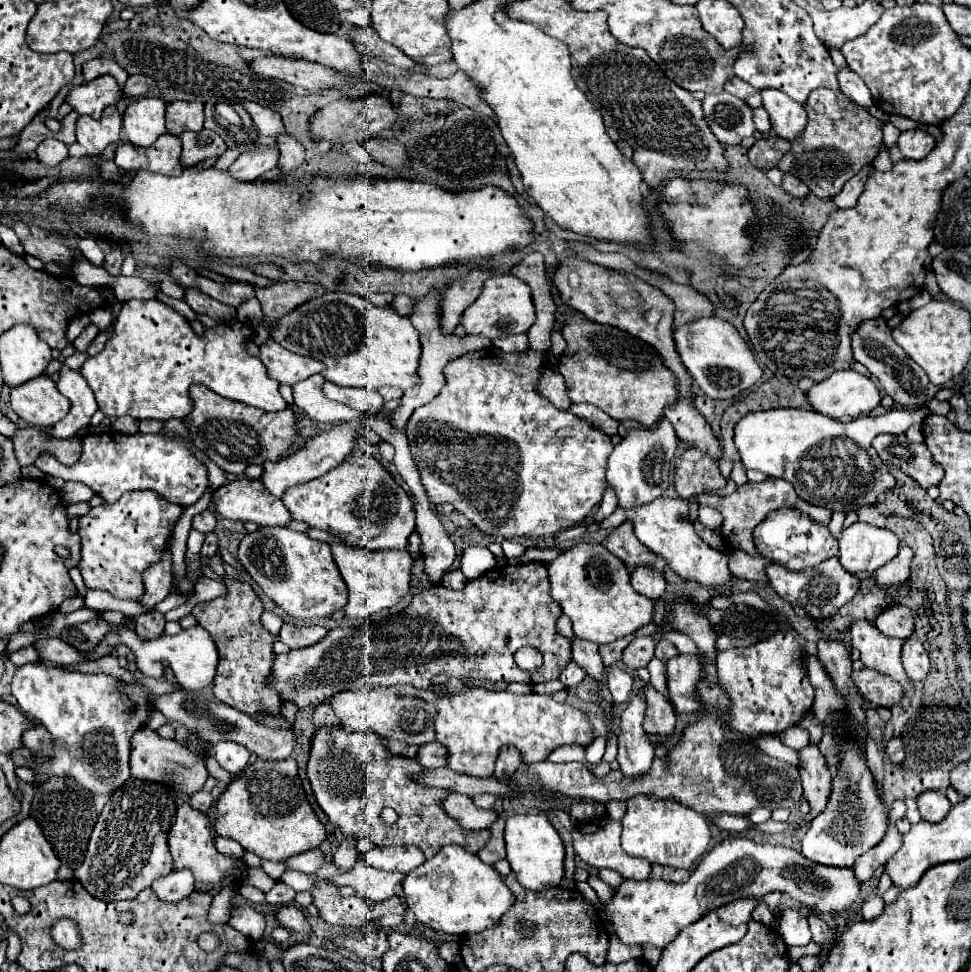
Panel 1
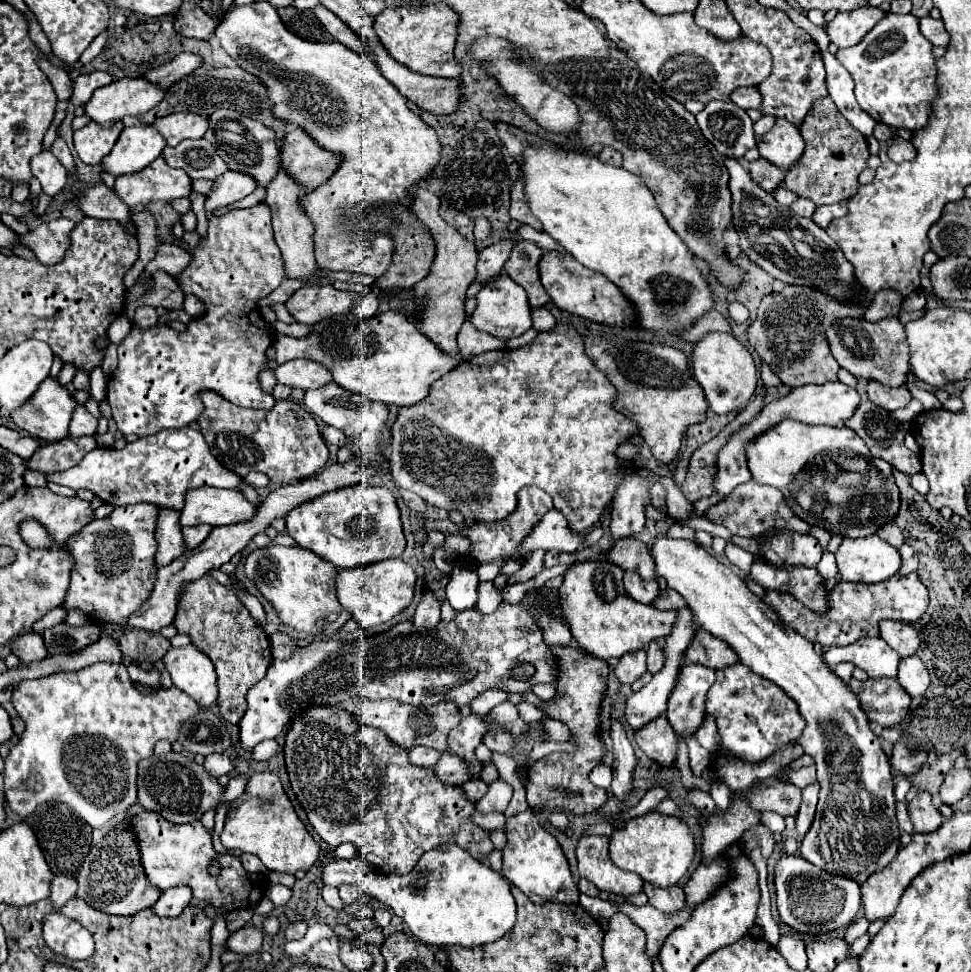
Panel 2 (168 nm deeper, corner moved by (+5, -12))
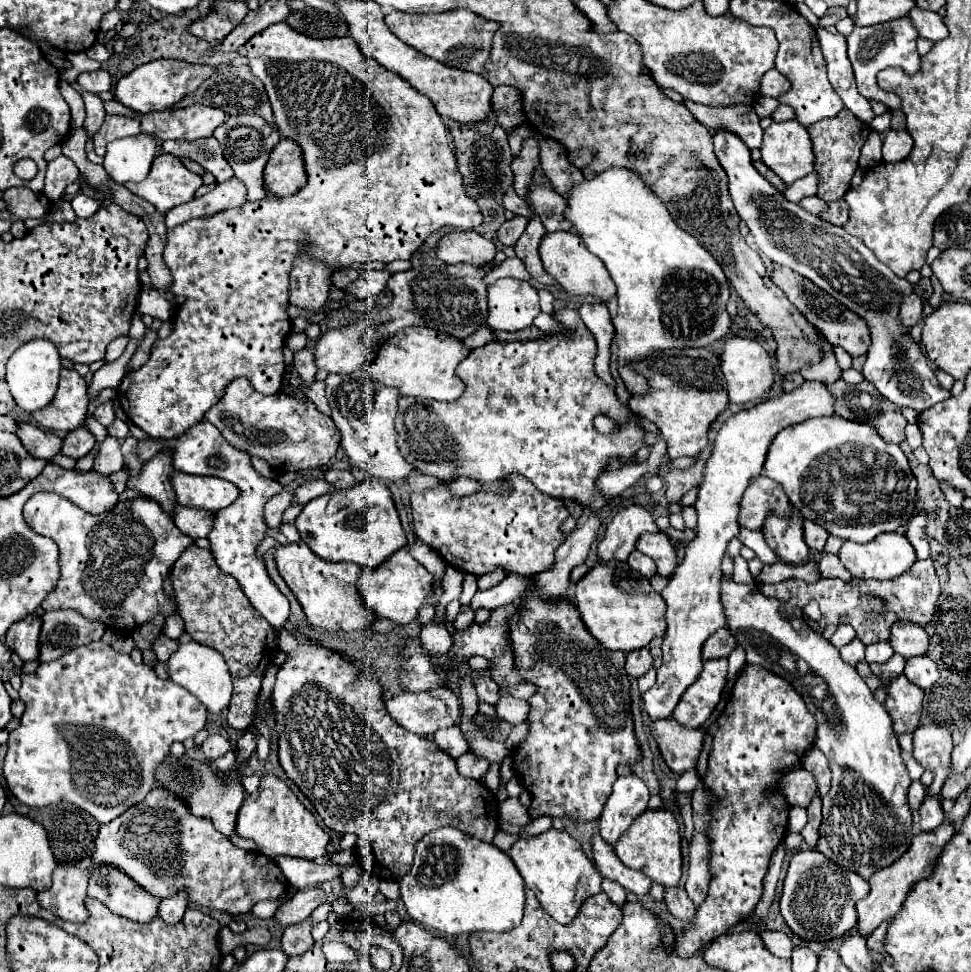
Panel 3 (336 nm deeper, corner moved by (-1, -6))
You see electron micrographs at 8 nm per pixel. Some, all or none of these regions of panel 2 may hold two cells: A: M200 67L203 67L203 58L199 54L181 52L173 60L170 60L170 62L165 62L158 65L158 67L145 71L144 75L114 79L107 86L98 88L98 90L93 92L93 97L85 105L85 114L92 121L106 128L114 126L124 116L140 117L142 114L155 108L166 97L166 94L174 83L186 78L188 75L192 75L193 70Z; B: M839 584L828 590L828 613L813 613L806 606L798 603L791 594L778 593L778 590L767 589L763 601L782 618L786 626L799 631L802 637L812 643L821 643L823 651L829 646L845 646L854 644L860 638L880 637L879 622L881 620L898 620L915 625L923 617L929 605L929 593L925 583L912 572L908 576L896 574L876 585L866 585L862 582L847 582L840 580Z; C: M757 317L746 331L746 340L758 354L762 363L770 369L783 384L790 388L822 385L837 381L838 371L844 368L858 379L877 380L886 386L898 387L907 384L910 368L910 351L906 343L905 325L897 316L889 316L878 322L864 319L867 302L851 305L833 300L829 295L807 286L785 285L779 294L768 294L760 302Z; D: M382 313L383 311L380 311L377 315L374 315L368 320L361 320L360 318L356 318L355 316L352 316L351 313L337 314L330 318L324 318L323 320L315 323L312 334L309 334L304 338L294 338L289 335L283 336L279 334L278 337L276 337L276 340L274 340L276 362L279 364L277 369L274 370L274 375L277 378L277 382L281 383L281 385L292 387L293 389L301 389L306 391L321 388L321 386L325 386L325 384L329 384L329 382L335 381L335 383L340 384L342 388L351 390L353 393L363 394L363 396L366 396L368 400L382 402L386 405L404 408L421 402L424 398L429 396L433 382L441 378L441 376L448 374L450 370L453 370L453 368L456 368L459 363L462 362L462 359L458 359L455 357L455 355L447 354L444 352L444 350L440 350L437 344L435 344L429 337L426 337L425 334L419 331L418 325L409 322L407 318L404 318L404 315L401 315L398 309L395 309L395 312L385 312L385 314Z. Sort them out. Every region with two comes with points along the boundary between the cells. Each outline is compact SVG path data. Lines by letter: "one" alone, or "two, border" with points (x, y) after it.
A: two, border (144, 75), (150, 81), (169, 87)
B: one
C: two, border (863, 319), (850, 316), (838, 318), (824, 330), (830, 353), (840, 367)
D: two, border (279, 365), (293, 358), (307, 357), (326, 366), (329, 369), (332, 380)

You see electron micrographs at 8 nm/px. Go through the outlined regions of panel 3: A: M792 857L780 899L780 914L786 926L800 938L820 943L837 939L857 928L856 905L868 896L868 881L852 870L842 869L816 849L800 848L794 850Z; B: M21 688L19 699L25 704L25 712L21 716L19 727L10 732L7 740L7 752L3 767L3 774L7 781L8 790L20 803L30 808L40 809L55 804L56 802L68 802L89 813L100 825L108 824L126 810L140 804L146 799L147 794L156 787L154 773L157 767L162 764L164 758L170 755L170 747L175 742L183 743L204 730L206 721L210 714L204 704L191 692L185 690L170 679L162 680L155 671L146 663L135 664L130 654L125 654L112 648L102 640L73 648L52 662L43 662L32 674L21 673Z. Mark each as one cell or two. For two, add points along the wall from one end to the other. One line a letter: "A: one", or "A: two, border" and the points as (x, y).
A: one
B: one

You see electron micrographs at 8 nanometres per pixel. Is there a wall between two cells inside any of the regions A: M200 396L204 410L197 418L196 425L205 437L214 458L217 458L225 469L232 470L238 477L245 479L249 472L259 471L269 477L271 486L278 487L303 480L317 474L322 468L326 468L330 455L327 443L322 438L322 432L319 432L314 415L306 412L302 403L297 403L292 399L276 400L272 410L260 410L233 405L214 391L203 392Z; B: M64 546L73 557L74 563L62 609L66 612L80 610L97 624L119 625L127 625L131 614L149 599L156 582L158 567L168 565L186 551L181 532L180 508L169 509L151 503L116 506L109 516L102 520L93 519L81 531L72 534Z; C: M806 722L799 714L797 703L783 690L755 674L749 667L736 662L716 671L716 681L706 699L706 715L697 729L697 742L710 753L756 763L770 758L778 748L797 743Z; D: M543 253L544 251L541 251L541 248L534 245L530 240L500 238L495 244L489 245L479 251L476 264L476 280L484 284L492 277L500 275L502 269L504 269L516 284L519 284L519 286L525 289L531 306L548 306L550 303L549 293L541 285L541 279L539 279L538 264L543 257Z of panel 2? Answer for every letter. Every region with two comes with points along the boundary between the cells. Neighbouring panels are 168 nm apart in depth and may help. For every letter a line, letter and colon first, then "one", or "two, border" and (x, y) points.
A: one
B: two, border (158, 507), (154, 533), (157, 544), (154, 564), (157, 567)
C: two, border (706, 715), (712, 714), (715, 718), (719, 739), (717, 751)
D: two, border (517, 240), (510, 249), (503, 265), (504, 268)

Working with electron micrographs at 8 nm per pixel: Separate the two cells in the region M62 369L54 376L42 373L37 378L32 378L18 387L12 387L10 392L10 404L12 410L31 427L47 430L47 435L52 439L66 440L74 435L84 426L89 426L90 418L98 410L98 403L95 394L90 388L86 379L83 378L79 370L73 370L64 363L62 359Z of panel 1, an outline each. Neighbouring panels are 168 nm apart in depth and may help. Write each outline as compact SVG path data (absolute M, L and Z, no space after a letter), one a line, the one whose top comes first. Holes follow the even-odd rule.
M62 359L62 369L59 371L58 374L55 375L56 378L56 388L62 396L68 399L70 402L70 411L66 415L62 421L57 422L55 426L51 426L49 430L47 430L47 435L52 439L57 440L66 440L70 437L74 437L74 435L84 426L89 426L90 418L98 410L98 403L95 398L95 394L90 388L86 379L83 378L82 374L79 370L73 370L69 368L64 363Z
M42 373L18 387L12 387L12 410L31 427L49 430L70 411L70 402L56 388L56 378Z

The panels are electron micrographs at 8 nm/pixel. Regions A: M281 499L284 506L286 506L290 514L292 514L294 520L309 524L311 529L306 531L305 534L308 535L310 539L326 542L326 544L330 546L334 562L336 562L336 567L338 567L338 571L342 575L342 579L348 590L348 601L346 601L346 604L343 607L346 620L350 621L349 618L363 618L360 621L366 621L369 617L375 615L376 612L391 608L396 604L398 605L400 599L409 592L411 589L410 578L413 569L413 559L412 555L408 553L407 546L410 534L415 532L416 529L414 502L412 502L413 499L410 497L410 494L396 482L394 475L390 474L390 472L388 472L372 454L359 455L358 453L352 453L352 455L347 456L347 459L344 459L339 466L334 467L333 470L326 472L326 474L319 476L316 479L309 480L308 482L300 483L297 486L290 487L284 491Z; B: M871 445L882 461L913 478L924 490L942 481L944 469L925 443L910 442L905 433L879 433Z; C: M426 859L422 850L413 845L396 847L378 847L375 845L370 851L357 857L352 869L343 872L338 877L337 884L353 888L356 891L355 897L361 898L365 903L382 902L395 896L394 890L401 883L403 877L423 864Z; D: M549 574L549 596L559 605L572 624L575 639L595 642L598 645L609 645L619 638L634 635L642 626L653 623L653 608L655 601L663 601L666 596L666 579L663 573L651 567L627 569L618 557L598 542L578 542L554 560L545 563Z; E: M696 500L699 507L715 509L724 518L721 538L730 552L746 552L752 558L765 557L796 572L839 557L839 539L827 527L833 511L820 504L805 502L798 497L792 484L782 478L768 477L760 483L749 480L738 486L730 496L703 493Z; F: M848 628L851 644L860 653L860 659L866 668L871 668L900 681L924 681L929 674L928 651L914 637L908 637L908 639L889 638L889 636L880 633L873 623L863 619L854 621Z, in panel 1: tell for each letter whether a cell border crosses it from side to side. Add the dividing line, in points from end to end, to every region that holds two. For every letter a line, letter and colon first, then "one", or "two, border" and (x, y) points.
A: two, border (311, 528), (324, 529), (347, 544), (359, 545), (362, 548), (406, 549)
B: one
C: two, border (360, 856), (364, 862), (370, 865), (385, 870), (397, 870), (405, 874)
D: two, border (631, 570), (631, 586), (654, 601)
E: two, border (826, 527), (795, 508), (775, 509), (753, 530), (755, 547), (762, 556)
F: two, border (904, 639), (901, 645), (900, 661), (905, 669), (907, 679)

